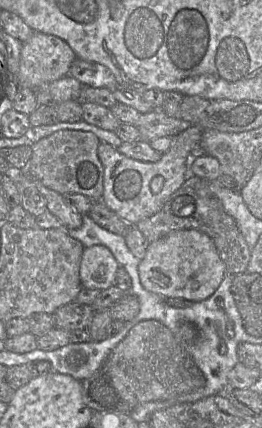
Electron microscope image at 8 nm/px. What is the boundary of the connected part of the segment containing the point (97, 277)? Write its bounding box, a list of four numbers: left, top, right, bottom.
[80,245,121,290]

